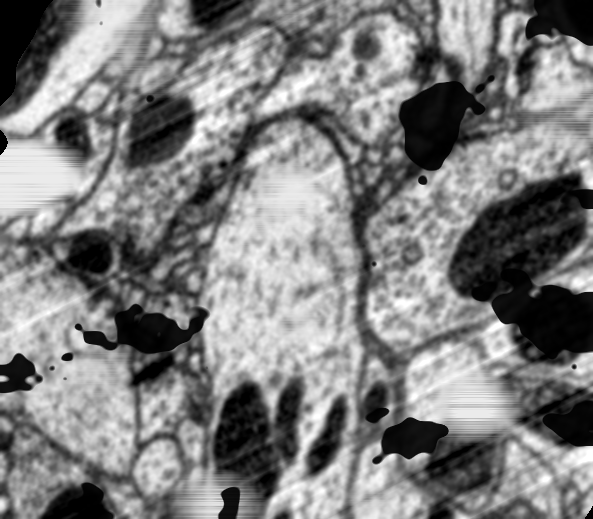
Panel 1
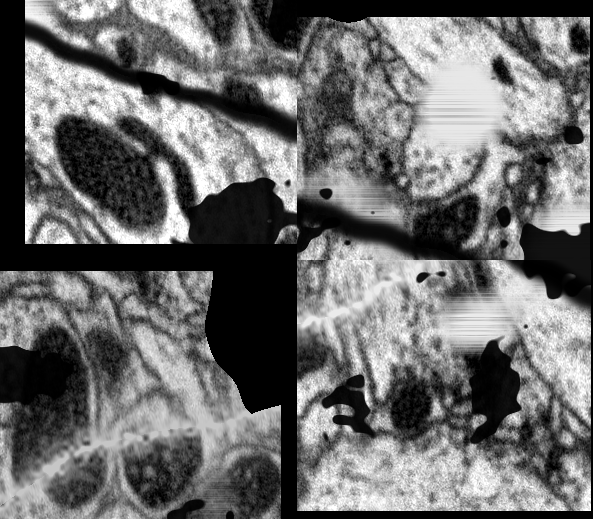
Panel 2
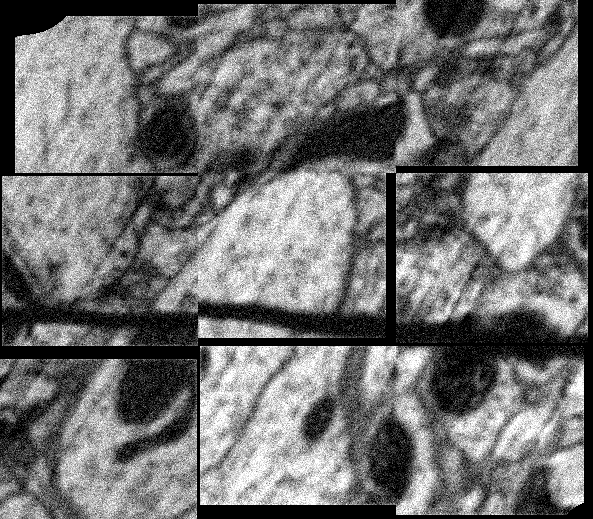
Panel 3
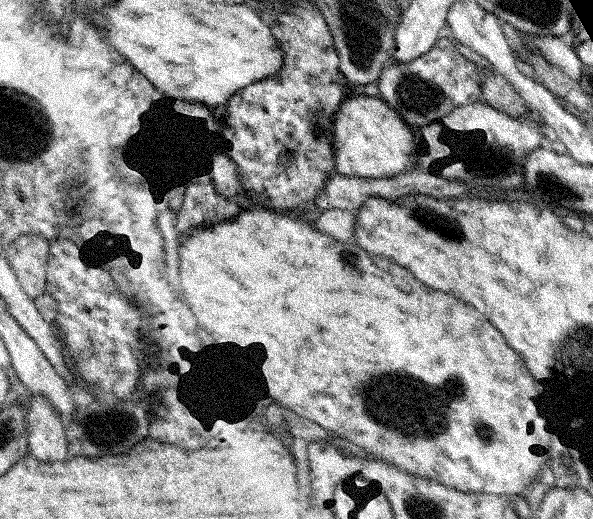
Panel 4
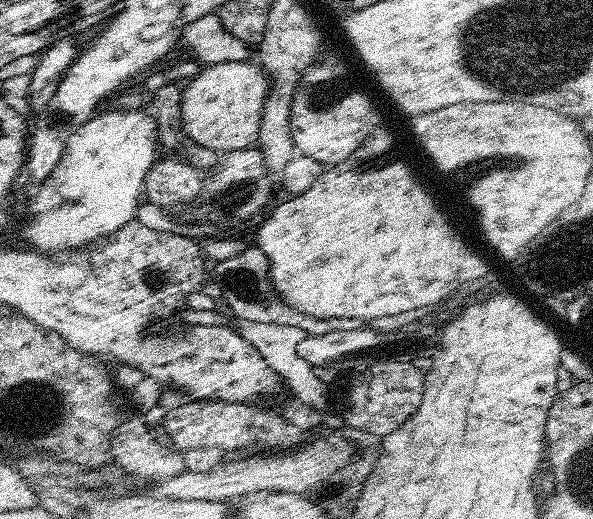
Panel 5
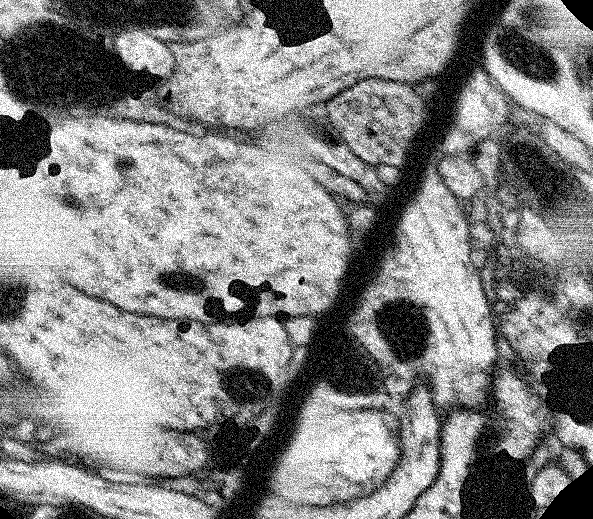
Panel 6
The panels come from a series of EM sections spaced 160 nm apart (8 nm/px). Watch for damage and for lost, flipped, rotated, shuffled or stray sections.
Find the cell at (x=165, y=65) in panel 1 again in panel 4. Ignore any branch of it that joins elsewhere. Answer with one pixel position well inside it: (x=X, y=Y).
(x=27, y=257)

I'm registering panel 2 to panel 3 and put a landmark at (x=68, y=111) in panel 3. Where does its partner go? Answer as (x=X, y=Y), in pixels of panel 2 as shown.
(x=361, y=487)

